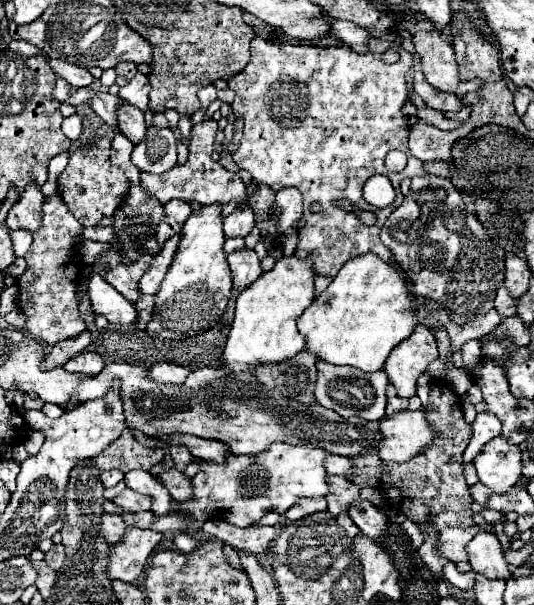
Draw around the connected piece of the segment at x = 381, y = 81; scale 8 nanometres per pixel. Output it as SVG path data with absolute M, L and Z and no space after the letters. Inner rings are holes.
M255 37L251 41L251 59L247 67L231 77L229 87L235 89L235 101L231 103L233 113L241 115L245 119L245 129L243 129L243 139L239 149L233 153L233 161L251 173L253 181L257 183L267 183L271 189L283 189L283 187L297 187L303 195L303 227L299 229L299 243L295 249L295 255L299 259L311 259L315 275L325 275L325 277L335 277L339 273L339 267L359 255L373 253L385 263L399 267L395 261L395 255L385 247L379 239L379 231L385 223L385 219L391 215L393 209L397 209L403 201L403 195L399 191L399 183L409 177L421 177L429 175L423 167L423 161L413 157L409 153L409 123L403 115L403 105L407 101L407 81L405 75L413 65L413 55L403 51L399 43L389 43L387 49L395 49L399 53L399 61L395 63L385 63L381 53L385 53L385 43L375 39L369 53L361 55L355 53L349 47L315 47L315 45L291 45L291 43L267 43L261 37ZM391 149L403 149L407 153L409 163L401 173L391 173L387 171L383 159ZM375 175L387 175L397 191L397 197L393 205L377 209L369 205L363 199L363 185L365 181ZM319 201L321 211L311 213L311 203ZM337 201L349 201L355 209L369 209L377 215L375 225L367 227L363 225L355 211L345 211L337 205Z

